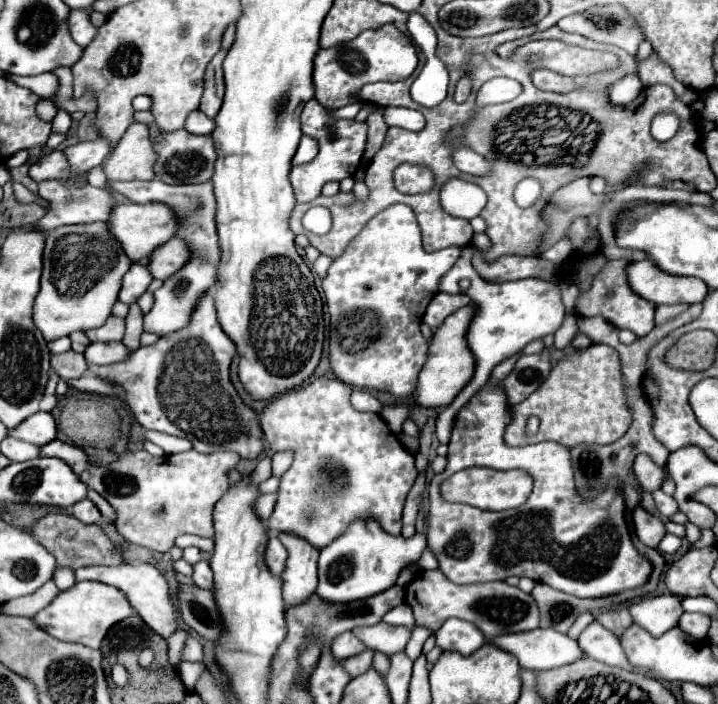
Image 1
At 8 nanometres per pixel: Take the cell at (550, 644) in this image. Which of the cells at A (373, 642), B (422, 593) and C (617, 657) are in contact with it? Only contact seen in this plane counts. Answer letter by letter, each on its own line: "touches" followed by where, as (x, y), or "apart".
A: apart
B: touches (513, 632)
C: touches (579, 646)

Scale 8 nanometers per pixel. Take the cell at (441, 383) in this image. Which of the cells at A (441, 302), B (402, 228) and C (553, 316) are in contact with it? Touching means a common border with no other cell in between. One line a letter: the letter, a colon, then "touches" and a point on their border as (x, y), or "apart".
A: touches (450, 314)
B: touches (420, 369)
C: touches (472, 356)

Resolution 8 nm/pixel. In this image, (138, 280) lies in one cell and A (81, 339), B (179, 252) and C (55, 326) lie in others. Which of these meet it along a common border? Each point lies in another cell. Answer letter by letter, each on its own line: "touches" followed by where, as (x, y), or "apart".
A: apart
B: touches (149, 272)
C: touches (122, 279)

